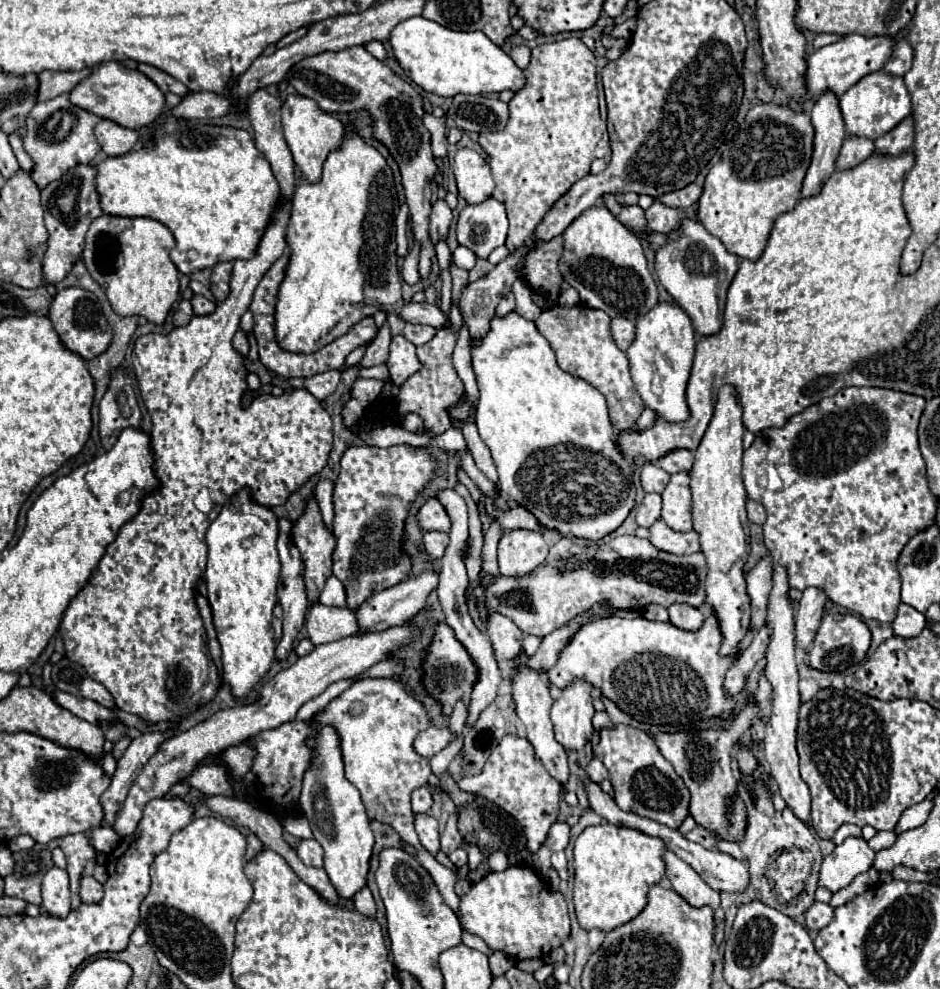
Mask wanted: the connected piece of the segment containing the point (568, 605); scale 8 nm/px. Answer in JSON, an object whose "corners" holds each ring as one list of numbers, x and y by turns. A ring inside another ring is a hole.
{"corners":[[635,535,615,537,613,541,581,547,571,539,559,539,547,559,523,577,497,575,485,585,485,571,479,573,479,585,465,589,465,599,475,597,477,605,483,601,487,617,491,613,507,615,525,635,545,637,557,627,565,625,575,615,587,611,595,603,609,603,617,609,635,609,641,613,649,603,669,607,671,603,687,603,701,607,705,593,707,563,703,553,673,555,659,551,649,539]]}

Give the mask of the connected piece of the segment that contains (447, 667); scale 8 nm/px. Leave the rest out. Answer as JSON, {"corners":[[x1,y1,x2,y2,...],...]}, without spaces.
{"corners":[[439,623,437,625,437,631,435,631,435,641,431,643,429,647,429,655,423,663,423,683,425,683,425,689,441,701,443,705,443,711,445,715,451,715,453,711,453,705,457,703,457,699,463,699,465,703,469,703,469,697,471,697,471,689,477,681,477,669,467,653,467,649,455,639,455,633,453,629,447,625,447,623]]}

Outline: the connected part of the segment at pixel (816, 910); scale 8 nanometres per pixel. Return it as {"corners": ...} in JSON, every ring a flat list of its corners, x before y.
{"corners":[[813,903,811,909,807,909,805,913,805,921,807,921,807,929,819,931,825,925,829,925,833,919,833,907,829,903]]}

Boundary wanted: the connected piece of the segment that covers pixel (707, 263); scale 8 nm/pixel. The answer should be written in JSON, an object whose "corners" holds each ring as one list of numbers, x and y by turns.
{"corners":[[683,219,679,223,679,229,681,229,681,237,669,241,657,251,655,273,659,277,659,283,667,289,667,293,691,317,693,329,701,337,709,337,719,333,723,325,725,297,739,269,739,257,731,255,723,247,723,243,717,237,713,237,699,221]]}

